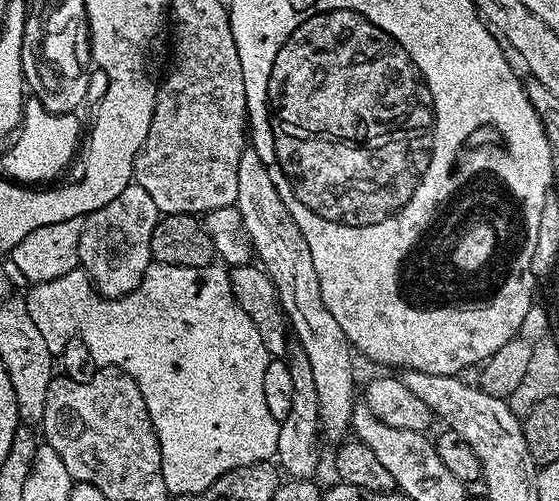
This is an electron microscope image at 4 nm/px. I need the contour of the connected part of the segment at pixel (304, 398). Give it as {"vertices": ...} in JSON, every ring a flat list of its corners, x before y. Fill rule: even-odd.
{"vertices":[[300,345,290,346,287,362,291,373,291,386,295,393,291,393,291,413,287,413,287,417,280,420,279,445,275,459,280,470,290,480,312,480,317,471,317,439,319,440,321,429,319,393,315,393,315,376,311,373,311,361,307,361,307,353]]}

